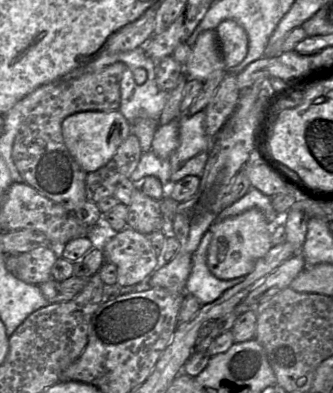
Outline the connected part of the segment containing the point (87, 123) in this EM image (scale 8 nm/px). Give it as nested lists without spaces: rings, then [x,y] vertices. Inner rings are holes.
[[[119,110],[79,112],[70,115],[62,123],[64,143],[86,173],[92,173],[105,166],[131,133],[131,123]]]

